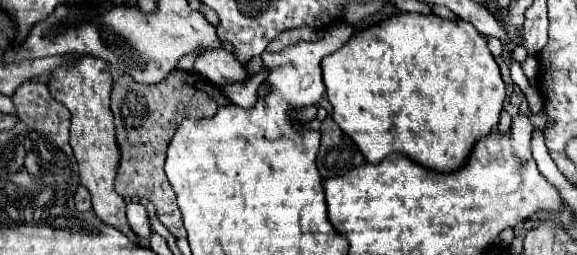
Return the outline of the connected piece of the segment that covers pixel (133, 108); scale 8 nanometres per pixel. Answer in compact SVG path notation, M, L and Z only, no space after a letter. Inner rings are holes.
M173 70L163 82L151 86L139 84L129 76L123 76L113 84L111 112L115 116L117 144L121 148L115 190L117 194L135 194L137 198L151 200L157 210L157 218L175 238L185 238L187 230L175 202L175 192L163 170L167 146L183 118L203 118L203 114L215 114L217 108L225 104L229 104L229 100L223 96L221 88L213 86L199 74L183 70Z

